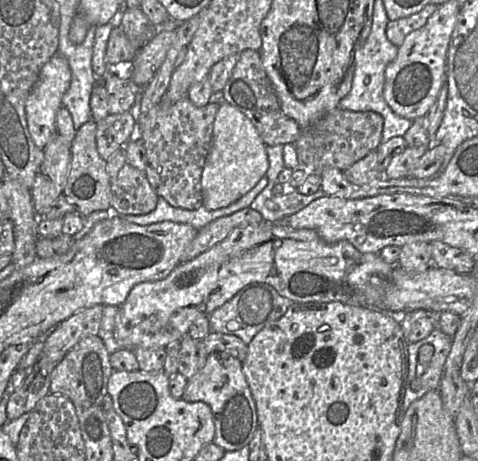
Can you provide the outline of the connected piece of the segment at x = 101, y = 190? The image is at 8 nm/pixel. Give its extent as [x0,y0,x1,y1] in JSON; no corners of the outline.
[62,121,111,216]

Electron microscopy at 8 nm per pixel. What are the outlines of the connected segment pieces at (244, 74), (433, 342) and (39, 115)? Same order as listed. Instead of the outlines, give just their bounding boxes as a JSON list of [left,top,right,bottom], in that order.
[[220,49,302,146],[404,328,452,411],[26,51,71,148]]

